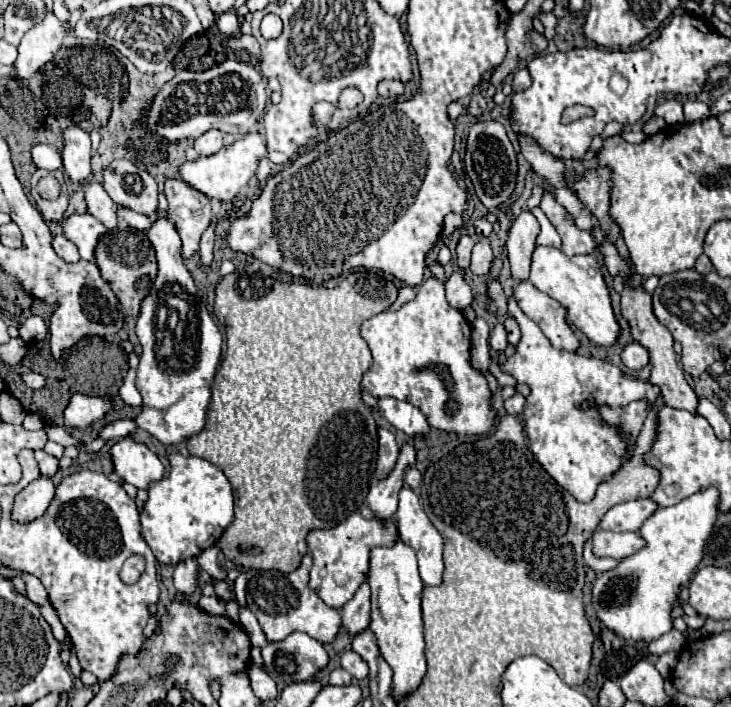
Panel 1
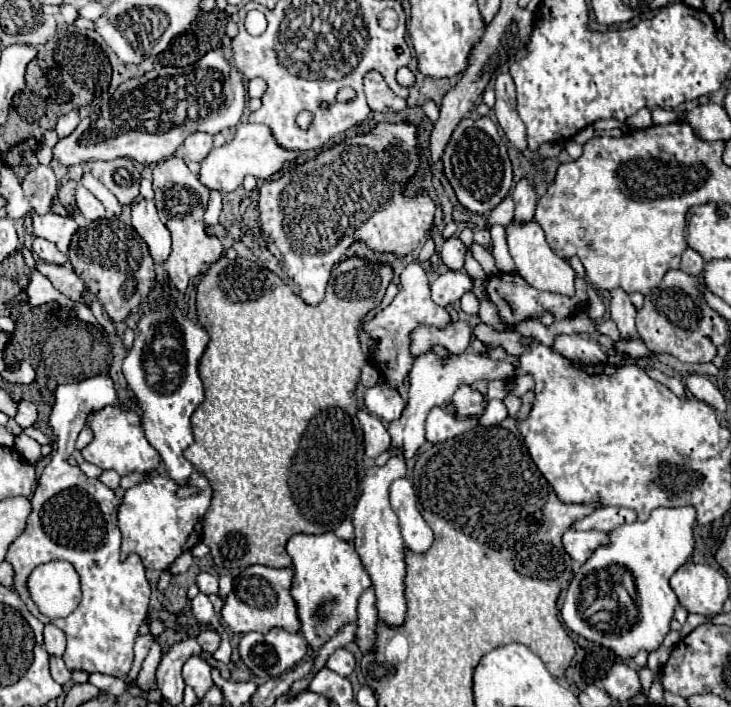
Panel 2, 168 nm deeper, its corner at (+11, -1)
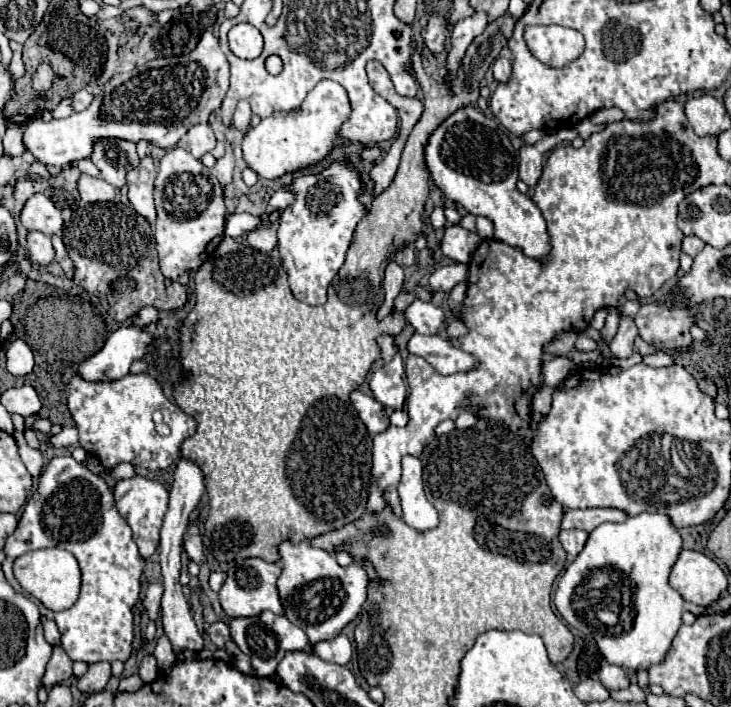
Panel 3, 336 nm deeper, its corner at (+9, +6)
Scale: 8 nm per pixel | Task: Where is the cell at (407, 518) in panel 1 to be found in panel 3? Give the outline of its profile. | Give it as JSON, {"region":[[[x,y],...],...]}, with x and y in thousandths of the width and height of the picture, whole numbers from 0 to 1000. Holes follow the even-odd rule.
{"region":[[[551,645],[551,673],[543,687],[551,719],[551,736],[568,750],[590,750],[601,741],[595,716],[581,704],[579,656],[568,645]]]}

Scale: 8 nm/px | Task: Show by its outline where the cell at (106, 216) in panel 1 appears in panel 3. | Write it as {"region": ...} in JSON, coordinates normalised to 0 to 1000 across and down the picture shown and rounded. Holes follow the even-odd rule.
{"region":[[[111,246],[108,274],[111,274],[114,286],[146,286],[160,277],[160,269],[152,260],[146,260],[141,252],[127,252],[127,249]]]}

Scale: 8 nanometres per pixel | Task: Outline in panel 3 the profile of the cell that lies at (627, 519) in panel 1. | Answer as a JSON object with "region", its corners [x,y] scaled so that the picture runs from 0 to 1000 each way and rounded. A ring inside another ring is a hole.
{"region":[[[776,719],[767,736],[767,747],[770,750],[792,747],[792,750],[808,752],[825,738],[852,738],[855,733],[858,727],[841,719],[806,719],[806,721],[778,721]]]}

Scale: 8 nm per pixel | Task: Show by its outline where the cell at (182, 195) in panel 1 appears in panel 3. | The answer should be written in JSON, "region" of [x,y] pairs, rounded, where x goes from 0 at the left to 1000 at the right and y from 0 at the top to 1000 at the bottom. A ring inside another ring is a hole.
{"region":[[[242,207],[220,223],[212,255],[212,294],[215,311],[209,328],[218,356],[218,376],[228,393],[242,396],[250,385],[269,382],[305,339],[305,263],[300,260],[291,240],[280,238],[261,221],[261,215]]]}

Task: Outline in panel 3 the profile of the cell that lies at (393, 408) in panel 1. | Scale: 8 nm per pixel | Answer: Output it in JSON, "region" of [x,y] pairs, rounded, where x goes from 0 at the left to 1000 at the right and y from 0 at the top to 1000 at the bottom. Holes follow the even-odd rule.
{"region":[[[543,501],[532,515],[518,521],[508,532],[508,554],[510,560],[529,577],[551,577],[557,563],[557,546],[554,546],[554,515],[551,506]]]}

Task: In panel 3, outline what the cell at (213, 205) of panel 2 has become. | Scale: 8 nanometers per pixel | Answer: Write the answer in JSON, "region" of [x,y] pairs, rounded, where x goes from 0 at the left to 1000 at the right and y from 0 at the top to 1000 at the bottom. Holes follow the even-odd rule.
{"region":[[[311,212],[311,218],[308,218],[302,226],[297,226],[297,232],[294,232],[297,252],[300,252],[300,257],[302,257],[305,263],[311,263],[311,260],[316,257],[316,252],[319,252],[319,235],[321,235],[319,215]]]}

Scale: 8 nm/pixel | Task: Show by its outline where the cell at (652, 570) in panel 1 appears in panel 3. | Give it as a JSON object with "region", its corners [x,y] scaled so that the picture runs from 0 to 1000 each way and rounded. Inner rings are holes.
{"region":[[[880,724],[871,730],[860,730],[855,738],[847,738],[847,741],[822,741],[806,755],[795,784],[765,818],[762,837],[756,846],[759,860],[781,888],[811,897],[819,922],[828,928],[828,934],[833,939],[852,942],[852,945],[871,948],[871,950],[888,948],[888,942],[907,936],[929,885],[934,883],[932,868],[934,868],[937,849],[932,846],[929,837],[923,837],[915,829],[915,809],[918,809],[929,781],[932,781],[932,758],[910,727]],[[828,857],[847,857],[847,863],[850,863],[847,883],[852,888],[850,897],[841,897],[841,900],[817,897],[819,880],[817,880],[817,874],[808,874],[808,871]]]}

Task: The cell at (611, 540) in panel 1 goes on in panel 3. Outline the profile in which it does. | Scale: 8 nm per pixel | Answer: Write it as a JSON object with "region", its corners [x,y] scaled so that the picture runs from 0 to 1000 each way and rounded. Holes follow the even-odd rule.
{"region":[[[767,750],[765,752],[765,767],[767,767],[767,772],[773,775],[776,784],[789,786],[798,778],[798,772],[800,772],[803,758],[806,755],[798,752],[798,750]]]}

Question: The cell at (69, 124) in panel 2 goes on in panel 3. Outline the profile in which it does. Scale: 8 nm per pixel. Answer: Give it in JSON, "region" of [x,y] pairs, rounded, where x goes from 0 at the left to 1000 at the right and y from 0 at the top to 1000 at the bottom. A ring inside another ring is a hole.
{"region":[[[114,124],[114,127],[108,127],[108,130],[105,130],[100,139],[103,139],[103,144],[100,144],[103,158],[111,158],[111,156],[116,156],[116,153],[124,147],[127,133],[124,133],[119,124]]]}

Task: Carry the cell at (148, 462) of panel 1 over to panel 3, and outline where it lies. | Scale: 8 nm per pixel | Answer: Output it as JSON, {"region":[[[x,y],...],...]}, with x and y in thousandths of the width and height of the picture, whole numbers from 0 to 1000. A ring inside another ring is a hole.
{"region":[[[100,529],[92,540],[92,569],[94,569],[94,583],[103,594],[103,603],[108,608],[108,628],[127,645],[135,645],[135,653],[144,662],[152,662],[163,653],[176,653],[182,659],[193,659],[201,665],[223,665],[237,656],[237,651],[245,645],[245,631],[253,620],[264,617],[269,608],[269,597],[264,588],[253,586],[239,569],[234,569],[218,543],[218,537],[207,529],[174,529],[163,537],[152,540],[119,540],[108,529]],[[212,583],[220,586],[220,597],[231,603],[231,614],[218,614],[215,597],[212,597]]]}

